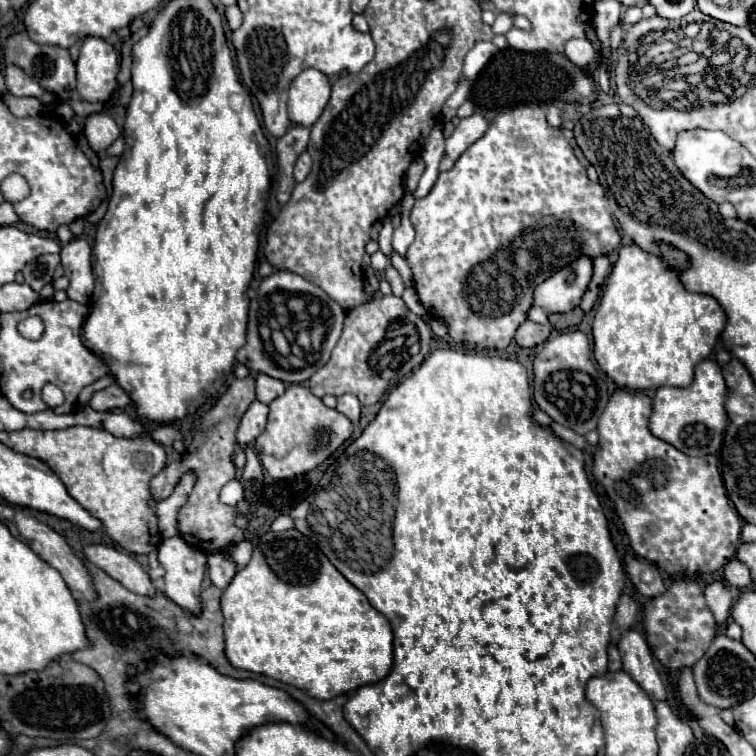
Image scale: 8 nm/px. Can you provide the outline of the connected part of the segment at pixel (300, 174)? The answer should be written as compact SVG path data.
M303 152L295 164L295 182L303 182L303 178L307 178L309 170L311 170L311 156L307 152Z

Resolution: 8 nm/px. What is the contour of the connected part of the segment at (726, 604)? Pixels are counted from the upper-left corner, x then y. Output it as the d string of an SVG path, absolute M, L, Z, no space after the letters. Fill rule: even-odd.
M715 580L705 588L705 598L707 598L707 606L713 612L717 624L725 624L725 620L729 618L729 610L733 606L733 596L727 588L727 584Z

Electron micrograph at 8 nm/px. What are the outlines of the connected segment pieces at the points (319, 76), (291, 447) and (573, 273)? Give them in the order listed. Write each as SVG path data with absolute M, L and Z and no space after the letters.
M315 68L303 70L289 88L287 112L289 120L311 128L321 116L325 104L329 102L331 84L327 76Z
M291 384L287 386L283 396L275 398L269 404L269 422L263 434L257 438L255 450L269 476L275 480L285 480L317 468L351 434L353 434L353 424L347 416L327 408L321 402L321 398L311 394L307 386Z
M577 258L535 288L535 306L551 312L569 312L579 306L593 276L593 260Z

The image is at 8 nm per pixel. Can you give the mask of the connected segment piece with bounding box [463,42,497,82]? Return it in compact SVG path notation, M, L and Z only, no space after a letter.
M477 42L463 62L463 78L471 78L471 82L477 78L481 68L489 62L489 58L497 52L493 42Z

